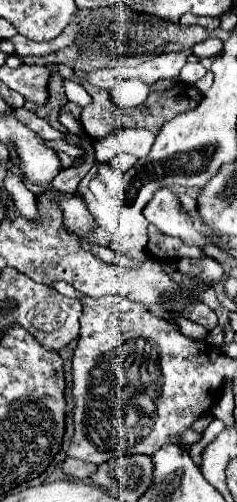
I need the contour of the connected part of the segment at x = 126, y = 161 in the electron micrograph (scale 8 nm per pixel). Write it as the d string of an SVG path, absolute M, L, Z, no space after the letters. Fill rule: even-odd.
M119 154L119 156L115 156L109 164L111 164L111 168L117 168L117 170L121 170L121 172L127 172L135 162L137 162L135 156L131 156L131 154Z

